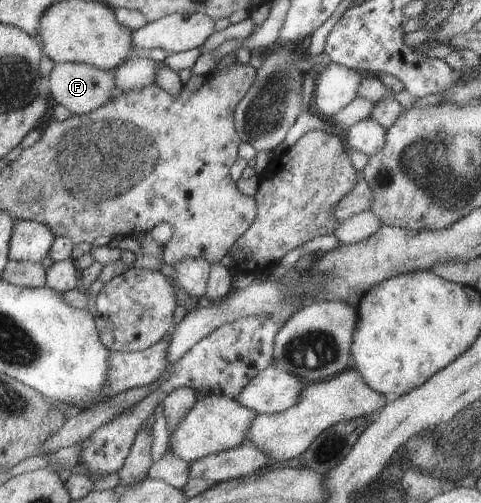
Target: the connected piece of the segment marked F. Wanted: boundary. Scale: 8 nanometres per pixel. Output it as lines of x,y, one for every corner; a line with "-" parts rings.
56,63
49,76
51,96
73,115
90,113
115,98
115,71
116,69
103,70
85,63

